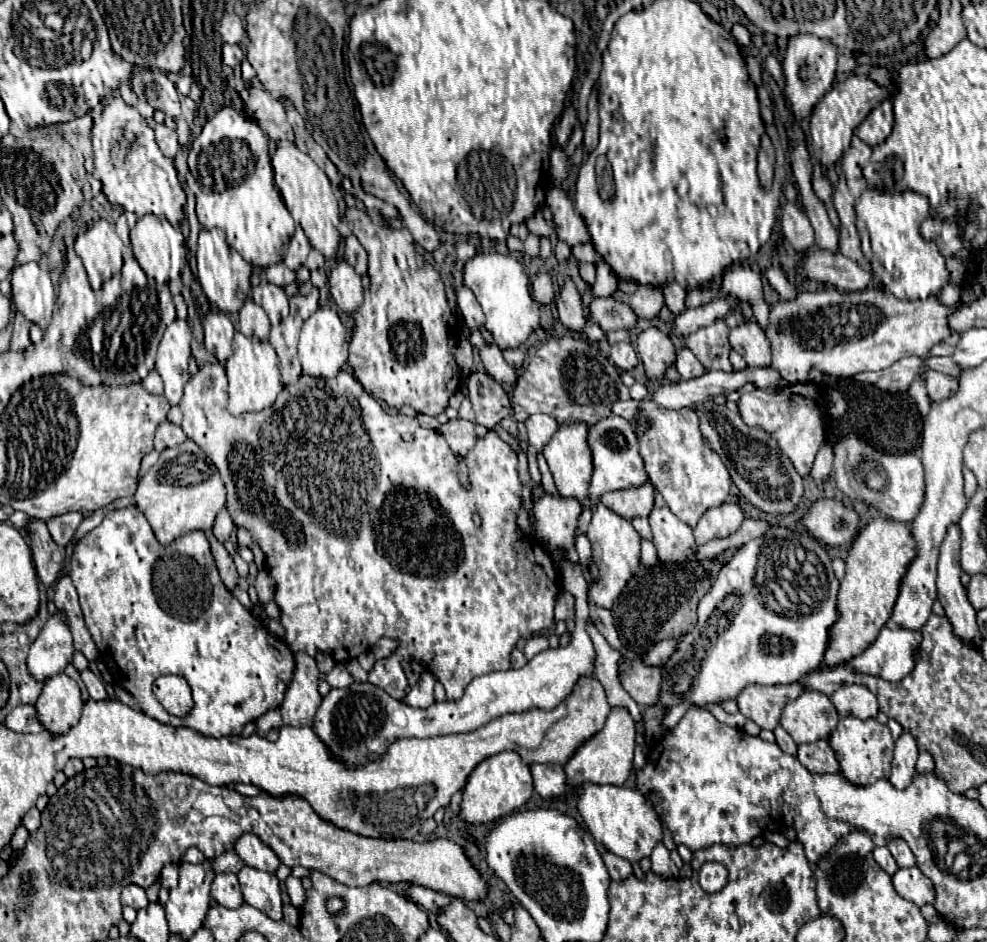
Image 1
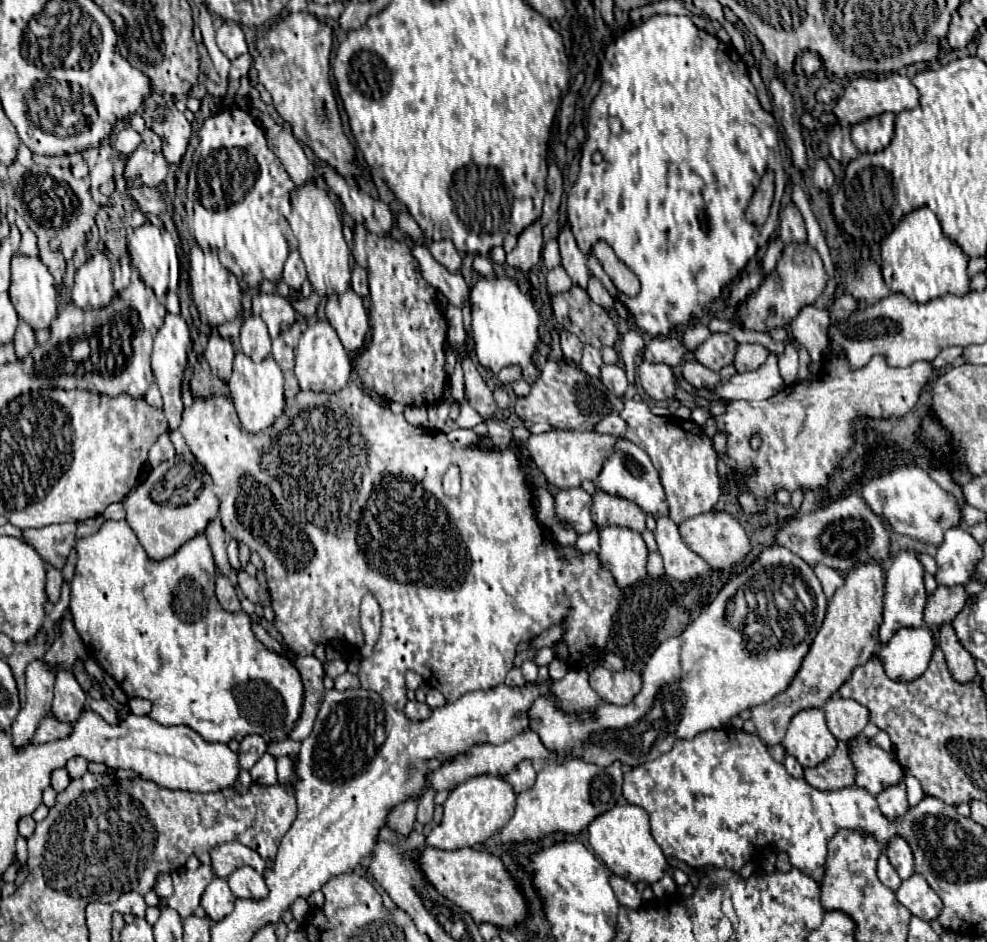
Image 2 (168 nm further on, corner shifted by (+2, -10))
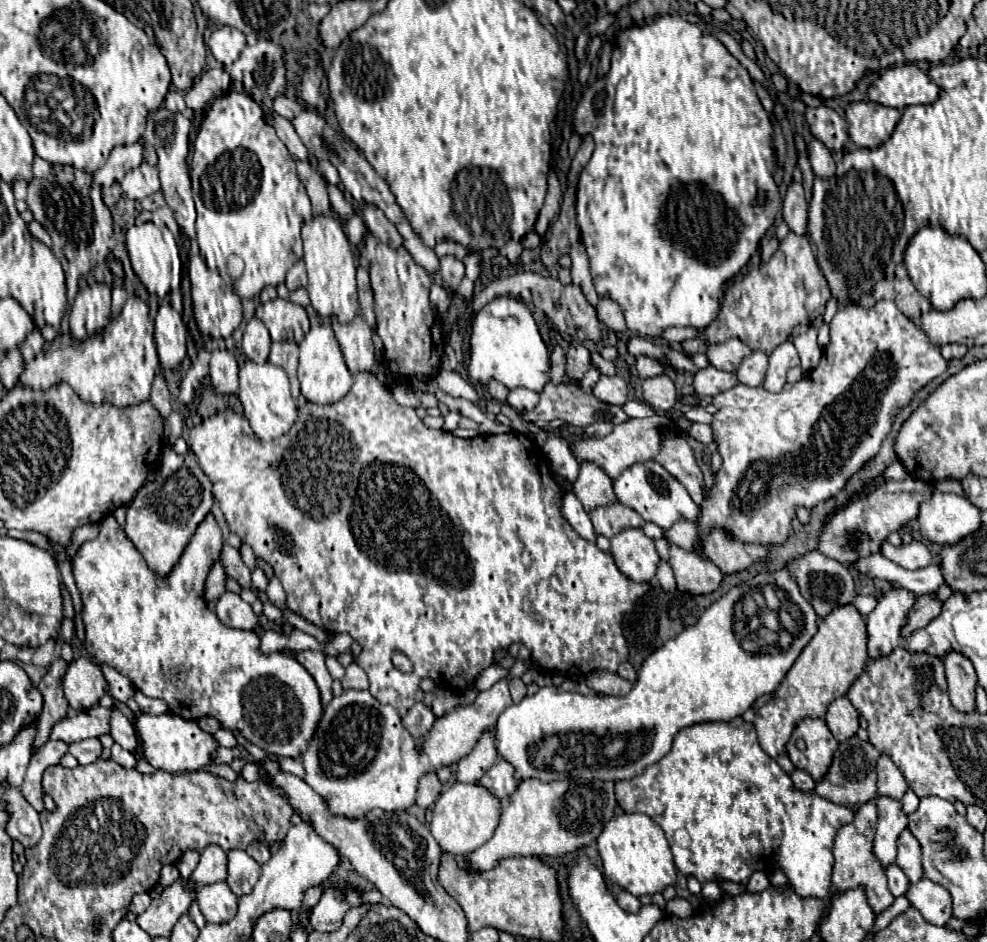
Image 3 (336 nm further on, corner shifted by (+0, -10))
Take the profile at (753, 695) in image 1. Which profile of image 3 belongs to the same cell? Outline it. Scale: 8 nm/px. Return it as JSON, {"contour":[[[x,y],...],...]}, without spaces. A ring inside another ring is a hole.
{"contour":[[[842,605],[838,609],[834,609],[832,613],[828,613],[824,619],[820,619],[818,625],[818,633],[812,637],[812,641],[804,647],[804,651],[800,653],[800,657],[796,659],[796,663],[792,665],[792,669],[788,671],[788,675],[784,677],[784,681],[780,683],[780,687],[774,691],[772,699],[760,707],[760,711],[756,713],[754,719],[754,727],[760,739],[760,747],[770,755],[770,757],[778,757],[786,751],[786,743],[792,735],[792,729],[796,727],[796,723],[804,717],[824,717],[828,705],[836,699],[846,695],[846,691],[850,689],[850,685],[856,681],[856,677],[864,671],[864,665],[868,661],[868,631],[866,631],[866,617],[852,605]]]}

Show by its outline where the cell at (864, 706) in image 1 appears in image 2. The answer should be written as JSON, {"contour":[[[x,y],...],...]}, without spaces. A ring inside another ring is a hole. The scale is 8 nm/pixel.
{"contour":[[[834,695],[824,705],[824,713],[828,729],[838,741],[858,737],[868,723],[868,709],[854,699],[842,699],[840,695]]]}

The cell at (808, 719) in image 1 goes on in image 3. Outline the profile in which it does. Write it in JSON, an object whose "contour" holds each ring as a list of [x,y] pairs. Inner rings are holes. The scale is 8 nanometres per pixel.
{"contour":[[[802,719],[788,745],[786,753],[796,769],[808,771],[812,779],[820,781],[832,763],[832,755],[838,749],[838,741],[830,733],[824,719]]]}

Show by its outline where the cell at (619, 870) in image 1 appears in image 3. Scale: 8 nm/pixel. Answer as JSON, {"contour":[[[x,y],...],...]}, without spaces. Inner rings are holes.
{"contour":[[[620,891],[618,893],[618,897],[616,897],[616,901],[620,903],[620,907],[624,909],[624,911],[628,911],[628,913],[638,913],[638,909],[640,909],[640,899],[638,897],[634,897],[632,893],[628,893],[628,891]]]}

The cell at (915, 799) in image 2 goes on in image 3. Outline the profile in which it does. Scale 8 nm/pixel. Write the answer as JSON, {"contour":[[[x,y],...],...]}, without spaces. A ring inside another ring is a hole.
{"contour":[[[908,789],[906,793],[904,793],[904,797],[902,797],[902,807],[904,807],[904,813],[914,813],[916,809],[918,809],[918,803],[920,803],[920,799],[916,797],[916,793],[912,791],[912,789]]]}

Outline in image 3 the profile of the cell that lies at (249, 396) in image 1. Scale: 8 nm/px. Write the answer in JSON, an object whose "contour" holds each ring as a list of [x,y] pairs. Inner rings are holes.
{"contour":[[[246,359],[244,365],[240,367],[238,399],[242,401],[244,417],[250,421],[252,431],[264,441],[284,435],[292,427],[292,423],[296,421],[296,407],[298,405],[290,395],[288,375],[278,365],[272,365],[272,363],[258,365],[258,363],[252,363],[250,359]]]}

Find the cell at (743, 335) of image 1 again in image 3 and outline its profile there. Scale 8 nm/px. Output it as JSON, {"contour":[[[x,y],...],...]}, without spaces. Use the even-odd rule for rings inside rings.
{"contour":[[[752,351],[748,357],[744,357],[744,361],[736,371],[738,381],[748,387],[758,387],[764,379],[766,367],[768,367],[768,355],[764,351]]]}

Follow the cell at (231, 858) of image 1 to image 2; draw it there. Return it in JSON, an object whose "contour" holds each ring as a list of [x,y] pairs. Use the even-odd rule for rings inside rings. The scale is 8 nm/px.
{"contour":[[[200,865],[196,871],[180,869],[172,873],[174,881],[174,895],[170,899],[160,897],[160,907],[170,907],[182,915],[182,919],[194,915],[194,909],[200,903],[200,897],[206,889],[206,885],[214,879],[212,867]]]}

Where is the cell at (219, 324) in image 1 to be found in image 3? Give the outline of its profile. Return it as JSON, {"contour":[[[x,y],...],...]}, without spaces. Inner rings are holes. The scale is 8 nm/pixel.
{"contour":[[[218,349],[212,353],[210,381],[218,393],[236,393],[238,391],[238,365],[230,351]]]}

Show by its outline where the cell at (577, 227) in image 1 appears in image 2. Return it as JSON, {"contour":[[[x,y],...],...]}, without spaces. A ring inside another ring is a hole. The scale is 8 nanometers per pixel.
{"contour":[[[562,229],[560,235],[558,235],[558,243],[560,243],[562,267],[566,269],[568,277],[572,279],[574,285],[580,285],[582,289],[586,289],[588,277],[590,277],[588,275],[588,269],[586,269],[586,255],[578,249],[572,231]]]}

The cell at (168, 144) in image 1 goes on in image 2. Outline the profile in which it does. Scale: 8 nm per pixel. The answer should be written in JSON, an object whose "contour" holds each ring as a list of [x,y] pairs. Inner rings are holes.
{"contour":[[[140,145],[136,153],[126,161],[124,177],[138,187],[158,187],[168,173],[168,163],[162,153],[152,153],[146,145]]]}

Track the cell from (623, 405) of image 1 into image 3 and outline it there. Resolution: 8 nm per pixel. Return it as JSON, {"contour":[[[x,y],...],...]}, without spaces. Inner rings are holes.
{"contour":[[[598,421],[598,423],[592,423],[592,425],[588,425],[586,429],[584,429],[584,433],[586,435],[590,435],[590,437],[604,437],[604,435],[608,435],[610,431],[612,431],[612,423],[608,423],[608,421]]]}

